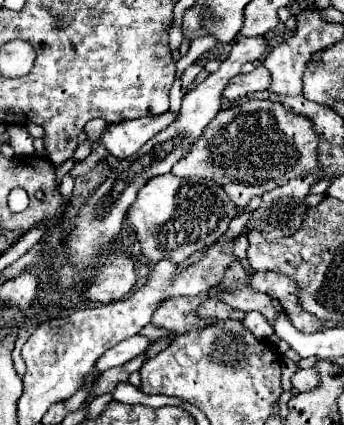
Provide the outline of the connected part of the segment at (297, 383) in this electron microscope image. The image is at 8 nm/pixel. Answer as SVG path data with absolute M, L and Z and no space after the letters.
M298 369L292 377L292 385L296 391L308 391L308 389L316 389L316 385L320 385L320 377L316 373L316 369Z

